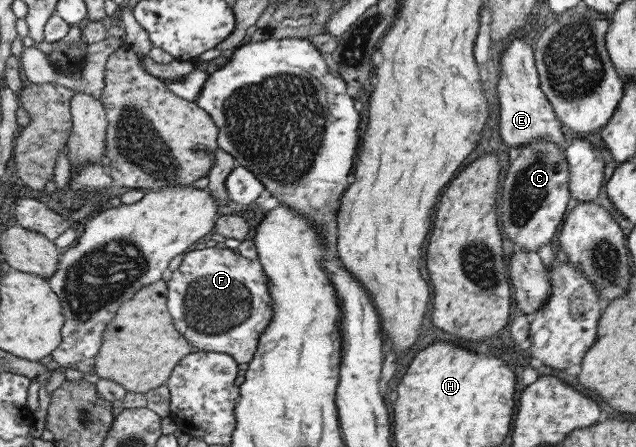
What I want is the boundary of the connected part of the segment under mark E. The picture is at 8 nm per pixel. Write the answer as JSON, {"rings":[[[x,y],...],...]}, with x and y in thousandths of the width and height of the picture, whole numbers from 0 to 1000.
{"rings":[[[816,72],[800,96],[800,103],[791,112],[785,145],[785,181],[778,195],[781,206],[781,226],[785,226],[785,306],[788,315],[807,333],[819,331],[835,318],[847,318],[847,311],[863,311],[863,318],[873,318],[876,331],[882,336],[892,329],[892,318],[884,295],[879,268],[873,264],[860,219],[854,215],[847,197],[847,177],[840,143],[840,128],[835,107],[822,89],[824,72]]]}

